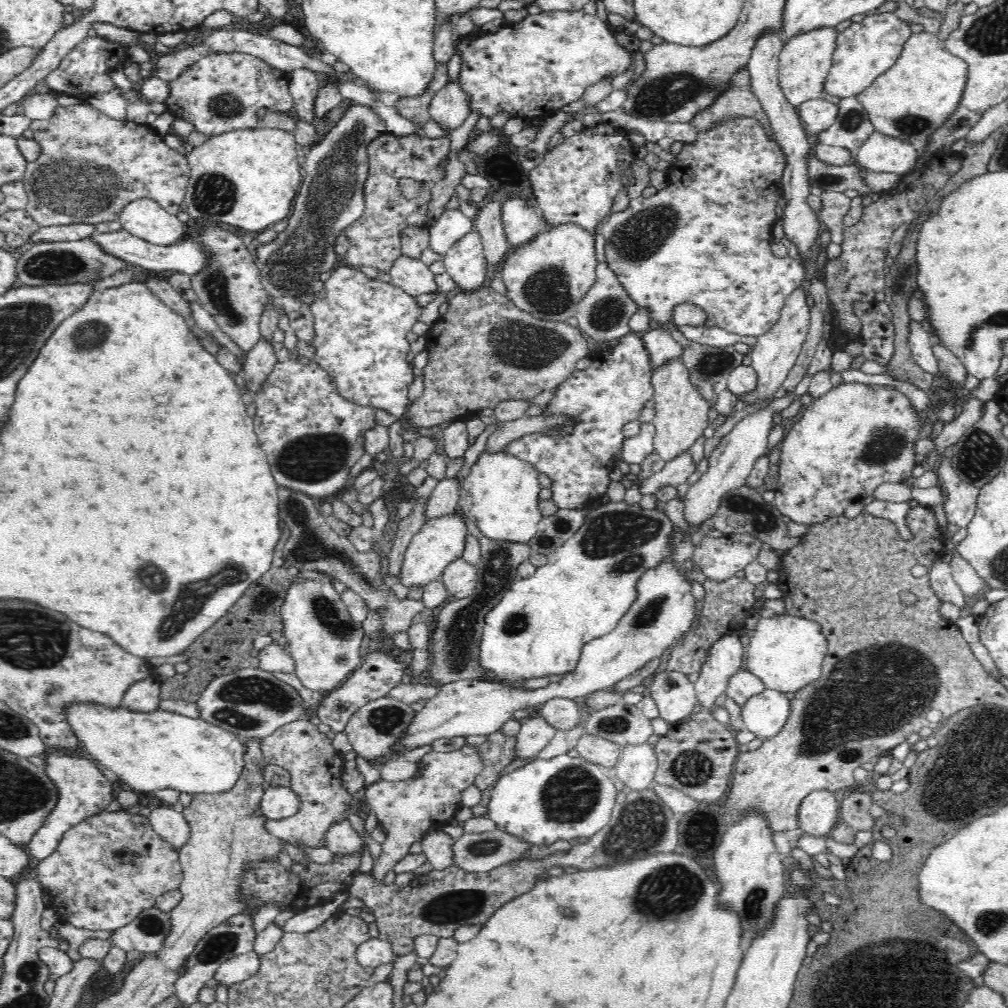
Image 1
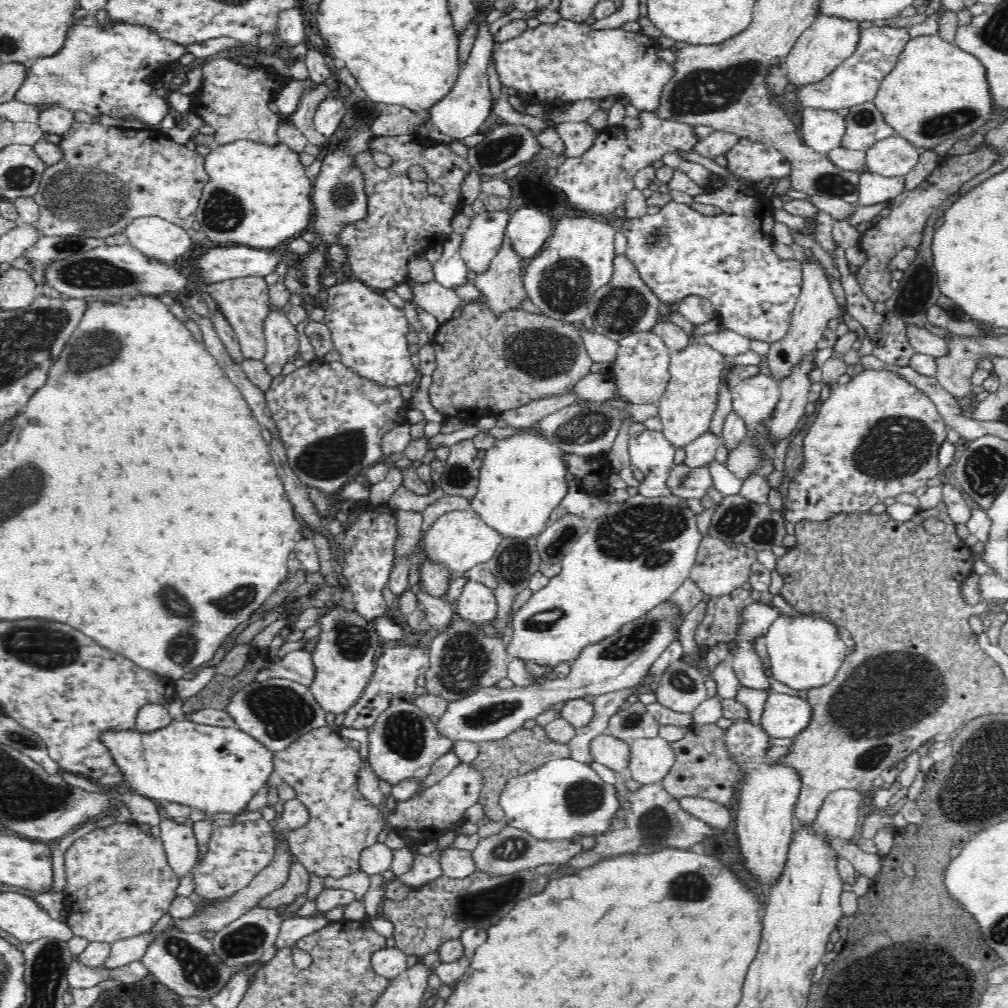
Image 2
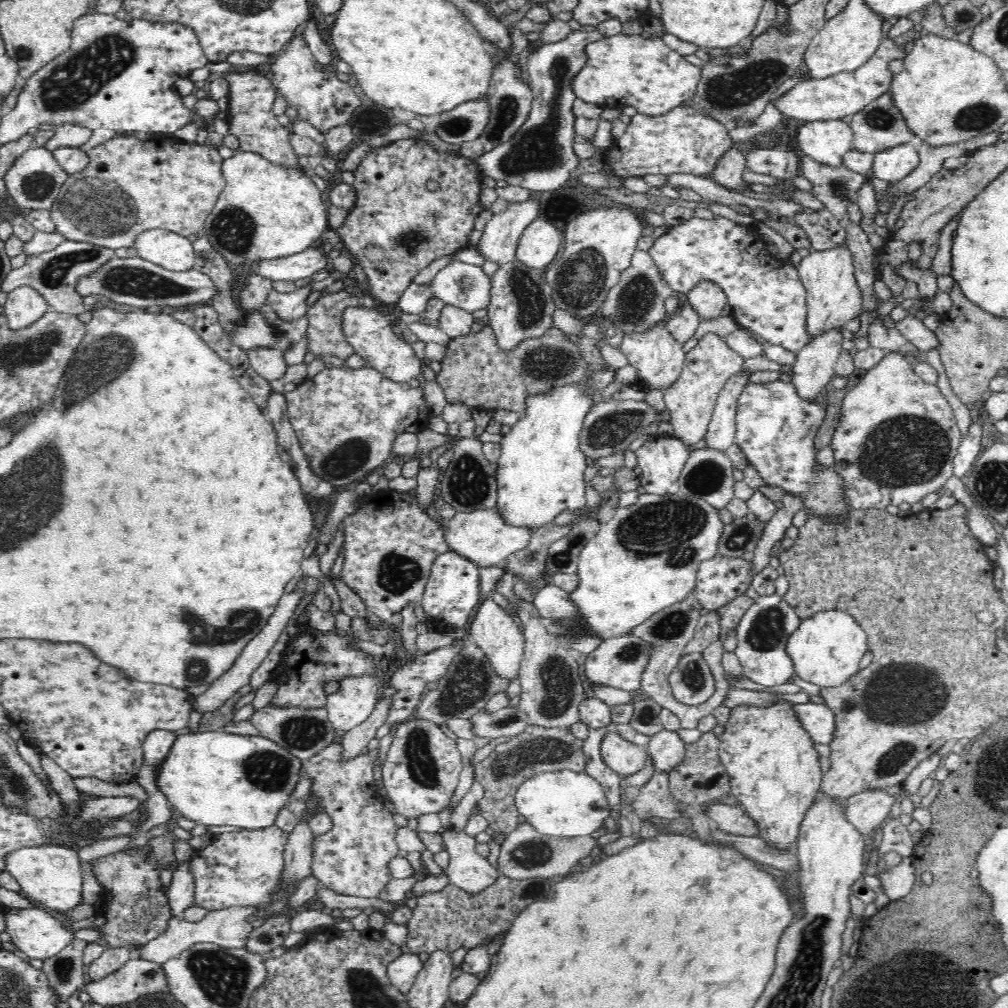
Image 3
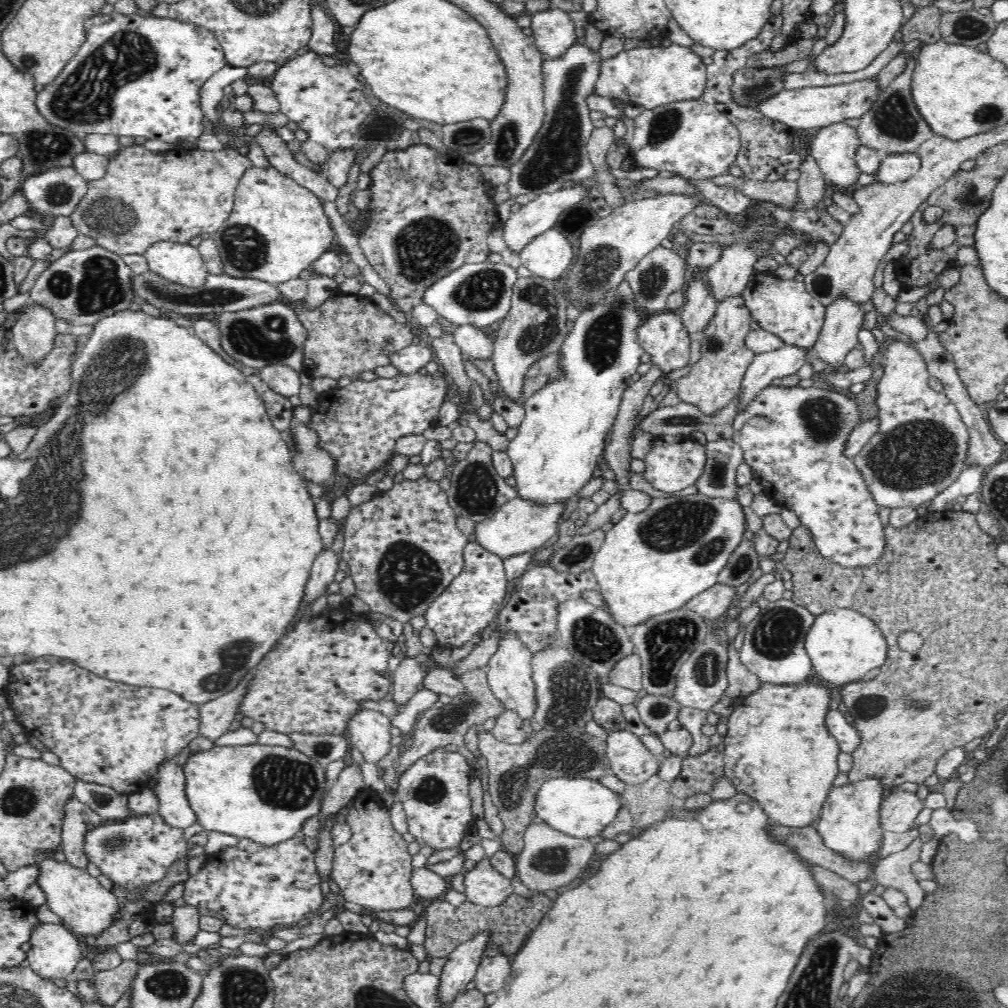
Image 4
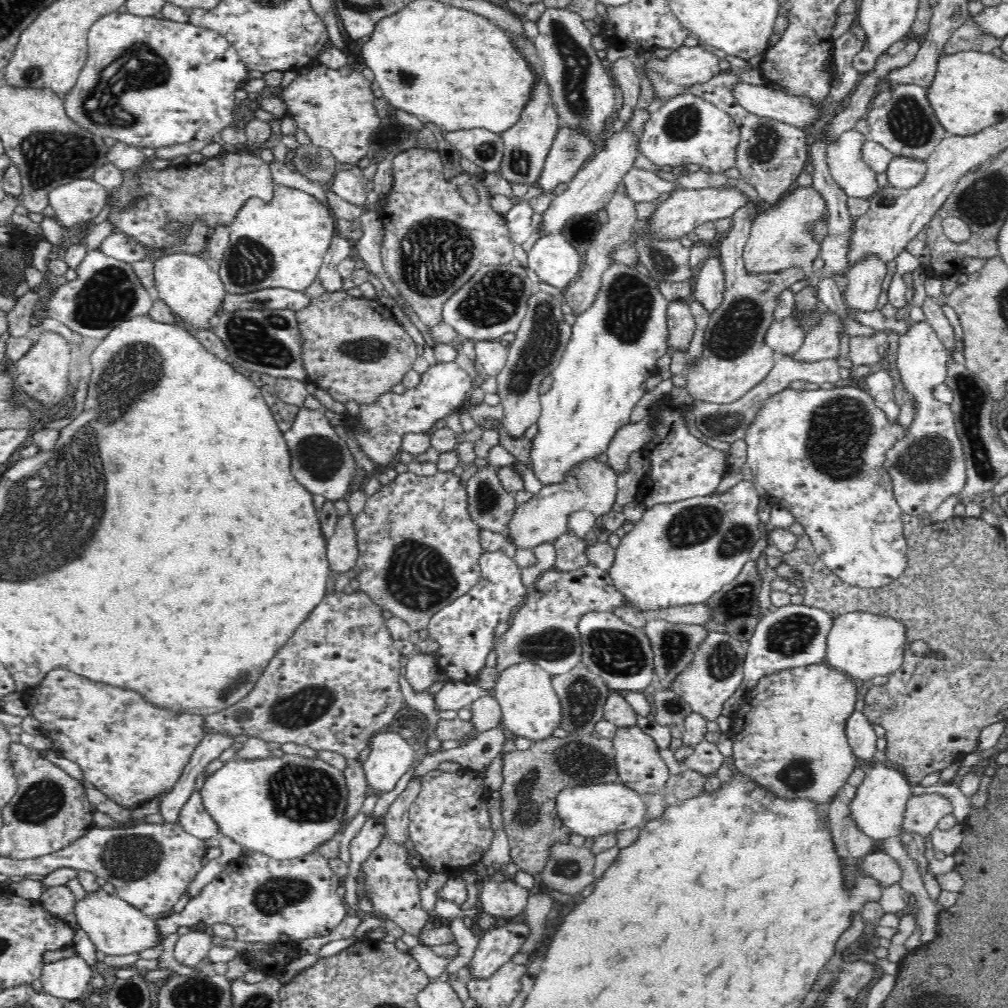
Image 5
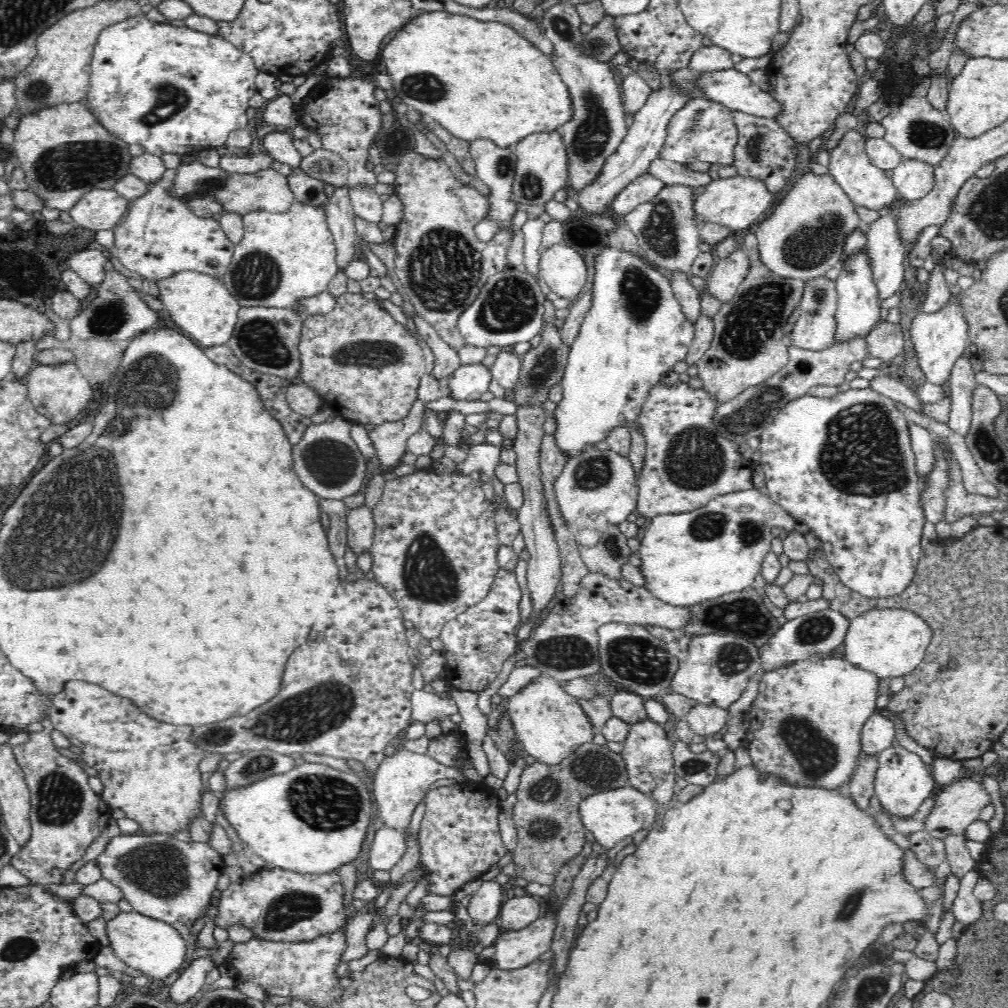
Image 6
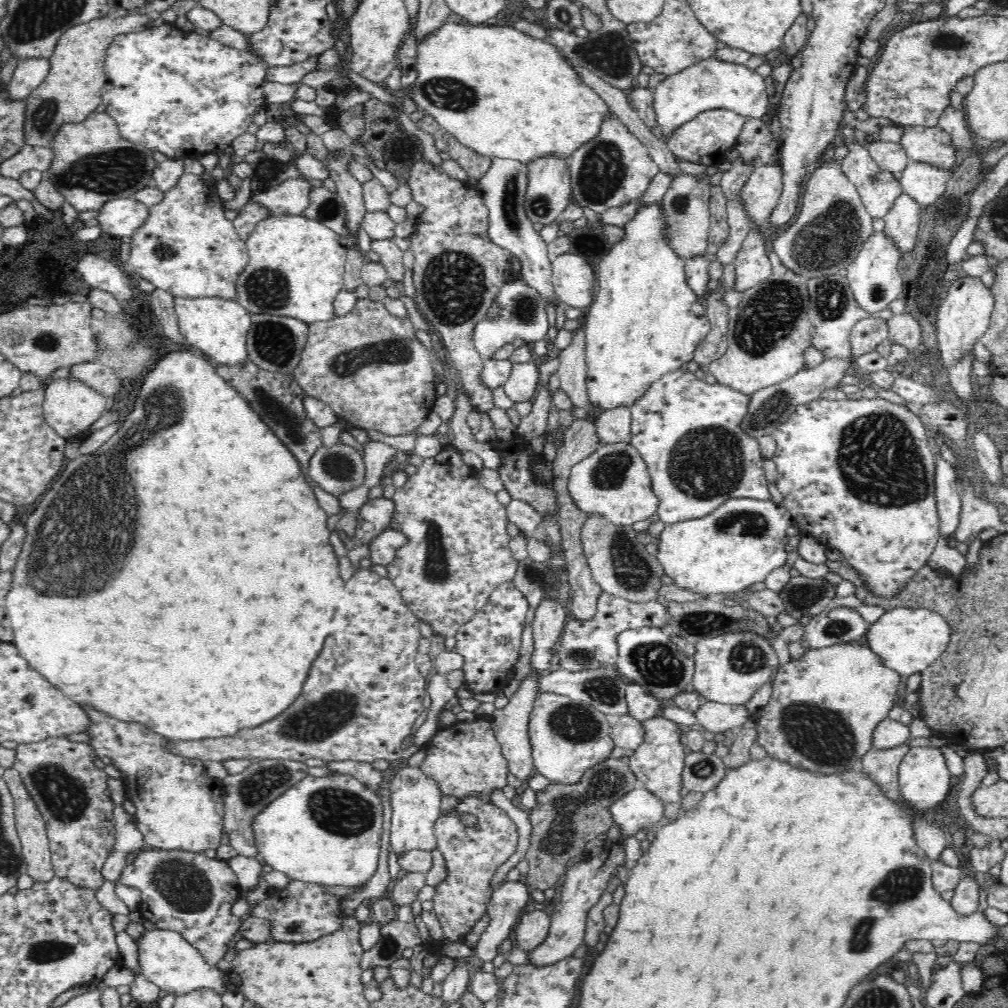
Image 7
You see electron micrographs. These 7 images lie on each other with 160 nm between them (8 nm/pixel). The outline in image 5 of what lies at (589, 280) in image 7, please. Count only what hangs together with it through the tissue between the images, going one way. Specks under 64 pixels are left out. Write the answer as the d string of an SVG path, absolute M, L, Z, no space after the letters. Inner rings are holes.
M558 232L538 238L526 254L528 266L539 280L563 292L565 286L576 279L581 267L580 252Z

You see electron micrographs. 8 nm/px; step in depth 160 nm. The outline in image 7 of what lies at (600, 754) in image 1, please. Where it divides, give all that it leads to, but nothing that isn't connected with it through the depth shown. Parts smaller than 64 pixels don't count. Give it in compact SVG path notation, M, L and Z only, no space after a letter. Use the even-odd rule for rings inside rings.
M661 715L644 720L641 724L644 729L644 738L639 745L636 745L636 748L633 748L634 752L630 754L627 763L637 777L638 785L656 796L664 806L664 815L674 820L682 812L681 772L687 751L682 745L681 732L683 730L681 726Z

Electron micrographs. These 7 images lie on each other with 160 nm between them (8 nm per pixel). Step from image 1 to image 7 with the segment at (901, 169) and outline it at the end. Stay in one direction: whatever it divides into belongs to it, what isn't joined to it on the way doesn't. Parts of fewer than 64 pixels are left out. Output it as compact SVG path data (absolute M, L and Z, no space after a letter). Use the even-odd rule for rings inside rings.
M910 160L900 171L898 183L904 195L912 198L920 208L930 206L944 194L948 184L946 169Z

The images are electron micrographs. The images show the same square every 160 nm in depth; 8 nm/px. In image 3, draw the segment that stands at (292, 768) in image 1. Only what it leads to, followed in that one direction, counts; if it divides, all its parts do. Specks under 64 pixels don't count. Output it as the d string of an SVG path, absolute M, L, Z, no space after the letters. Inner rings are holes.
M336 738L324 745L316 754L300 759L299 776L310 780L308 798L312 799L318 807L330 816L330 830L315 833L311 838L311 874L324 885L338 893L348 895L374 897L383 887L383 884L392 876L387 869L387 860L398 853L394 835L396 825L392 819L393 813L384 808L384 799L378 794L375 778L374 764L377 760L377 751L364 750L353 757L344 757L344 747Z

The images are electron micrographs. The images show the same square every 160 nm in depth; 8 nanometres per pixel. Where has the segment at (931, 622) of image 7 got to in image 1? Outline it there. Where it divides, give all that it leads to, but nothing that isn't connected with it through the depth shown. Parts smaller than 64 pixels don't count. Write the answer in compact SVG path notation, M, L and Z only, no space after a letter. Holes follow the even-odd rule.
M786 613L769 618L762 617L762 620L758 620L754 631L749 634L748 644L744 646L746 650L743 649L744 656L746 656L746 660L744 660L746 671L759 679L766 689L784 694L801 690L806 684L819 680L823 674L822 660L824 660L827 650L825 640L820 632L821 629L816 622L796 618Z

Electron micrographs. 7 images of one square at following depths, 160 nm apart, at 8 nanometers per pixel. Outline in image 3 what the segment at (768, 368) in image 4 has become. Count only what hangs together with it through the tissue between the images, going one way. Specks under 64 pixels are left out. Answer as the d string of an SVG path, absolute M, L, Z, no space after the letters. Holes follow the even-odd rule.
M742 369L732 378L729 378L723 390L720 391L704 435L706 448L723 452L735 442L736 399L743 386L748 384L747 376L750 373L752 372Z

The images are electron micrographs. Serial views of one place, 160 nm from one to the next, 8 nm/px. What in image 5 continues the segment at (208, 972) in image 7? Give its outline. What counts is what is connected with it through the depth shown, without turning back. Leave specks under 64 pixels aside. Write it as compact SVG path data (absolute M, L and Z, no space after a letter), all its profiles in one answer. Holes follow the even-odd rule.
M104 890L86 892L82 898L75 898L71 906L71 914L78 928L88 935L88 939L106 955L126 955L142 952L148 948L156 948L162 943L156 935L152 917L133 907L118 895L107 894Z

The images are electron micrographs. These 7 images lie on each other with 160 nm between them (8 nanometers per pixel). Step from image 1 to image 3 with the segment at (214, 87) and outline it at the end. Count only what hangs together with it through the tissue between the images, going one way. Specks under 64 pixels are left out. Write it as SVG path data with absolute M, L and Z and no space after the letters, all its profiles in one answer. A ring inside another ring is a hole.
M224 72L222 78L228 82L228 108L222 113L226 121L226 128L237 140L237 148L248 150L266 157L274 163L300 167L298 156L289 143L290 127L278 122L276 114L272 111L276 90L272 82L257 72Z

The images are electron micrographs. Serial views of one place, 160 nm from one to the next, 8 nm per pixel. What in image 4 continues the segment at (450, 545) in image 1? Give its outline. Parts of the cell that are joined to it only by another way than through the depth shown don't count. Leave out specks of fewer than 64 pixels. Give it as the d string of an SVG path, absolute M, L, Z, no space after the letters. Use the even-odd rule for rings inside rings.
M521 498L510 500L497 508L496 512L474 522L473 533L468 538L502 561L511 556L532 552L558 534L558 520L560 514L564 512L564 504L566 502L550 504L550 506L535 506Z

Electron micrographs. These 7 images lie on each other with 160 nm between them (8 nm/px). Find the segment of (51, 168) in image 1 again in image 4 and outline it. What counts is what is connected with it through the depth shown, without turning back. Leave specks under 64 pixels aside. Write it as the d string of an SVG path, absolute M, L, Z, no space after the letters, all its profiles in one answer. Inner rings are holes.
M142 141L134 146L120 146L107 160L104 176L98 180L88 180L86 194L76 204L76 210L68 216L77 234L91 239L96 245L120 256L144 254L154 242L172 241L188 243L194 236L208 232L211 234L222 226L234 206L234 196L241 172L251 162L236 149L188 150L176 146L165 152L154 152L144 147Z

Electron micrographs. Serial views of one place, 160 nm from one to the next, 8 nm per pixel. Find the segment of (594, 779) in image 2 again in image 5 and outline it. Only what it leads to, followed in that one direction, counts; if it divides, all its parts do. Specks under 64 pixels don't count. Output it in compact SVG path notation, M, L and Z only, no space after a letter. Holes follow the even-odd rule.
M620 782L566 785L566 788L558 790L554 798L554 808L556 816L568 830L584 836L589 842L608 833L642 826L647 809L641 796Z

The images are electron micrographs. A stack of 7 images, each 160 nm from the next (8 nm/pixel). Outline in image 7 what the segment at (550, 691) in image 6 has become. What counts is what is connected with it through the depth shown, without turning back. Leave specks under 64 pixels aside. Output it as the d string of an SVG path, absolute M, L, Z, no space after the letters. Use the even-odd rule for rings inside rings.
M540 691L534 698L528 720L528 737L536 772L550 781L575 783L584 769L610 757L614 744L606 715L583 701Z

